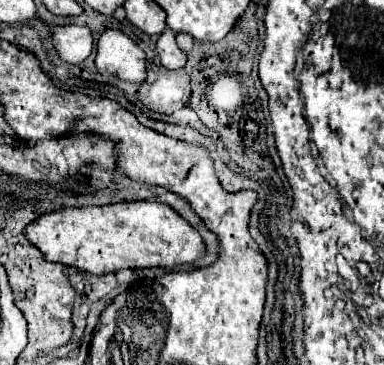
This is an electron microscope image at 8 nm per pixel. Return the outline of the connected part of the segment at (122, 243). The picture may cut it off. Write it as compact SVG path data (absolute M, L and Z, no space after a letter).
M124 201L102 207L62 207L50 215L34 219L26 227L24 235L42 251L44 259L94 275L142 267L174 269L174 265L188 265L206 255L200 233L176 215L174 209L158 201Z

